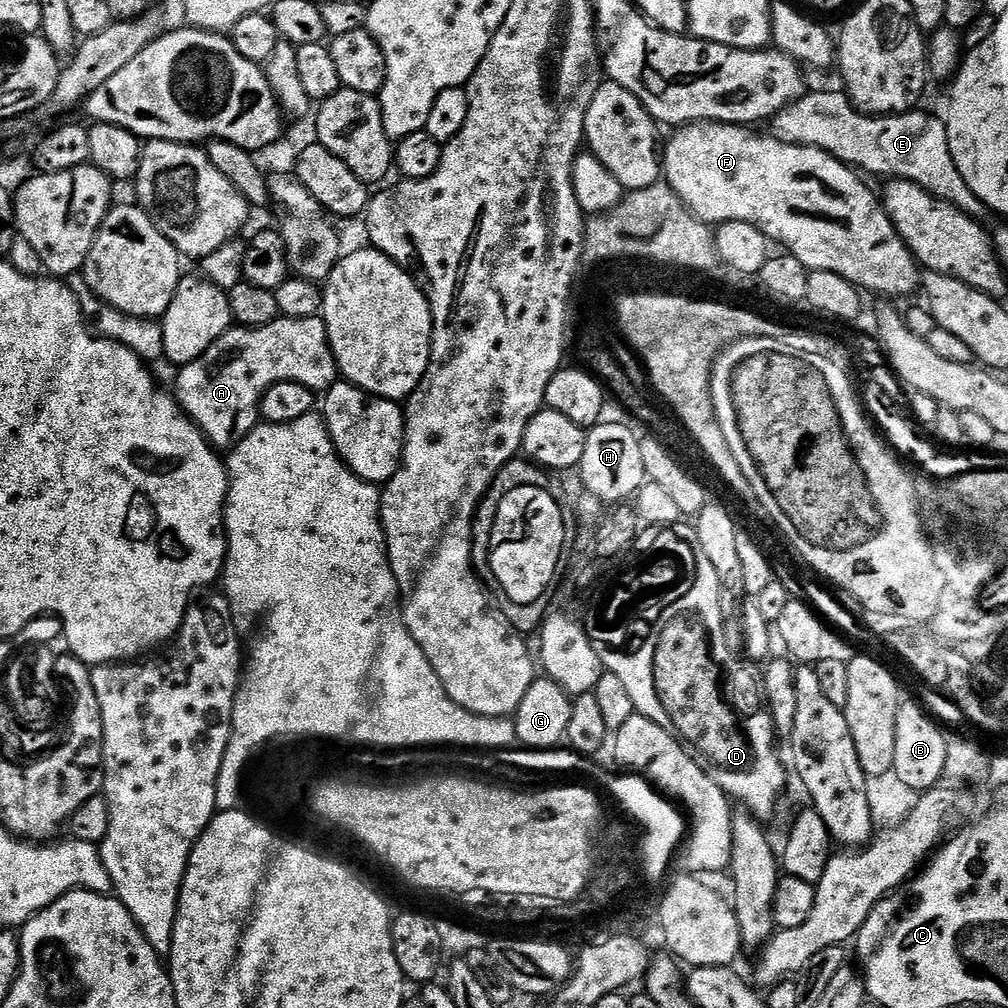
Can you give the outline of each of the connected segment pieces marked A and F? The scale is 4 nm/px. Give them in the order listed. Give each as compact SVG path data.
M286 316L261 328L233 326L207 354L177 372L175 399L217 450L235 448L256 427L261 400L276 383L293 380L320 394L338 380L336 359L320 316Z
M697 120L673 132L676 133L669 138L668 149L662 152L662 176L698 219L711 226L726 222L752 224L769 241L784 244L780 246L798 258L809 272L838 274L865 293L908 296L915 288L917 291L922 272L916 257L897 234L881 197L877 193L875 196L849 165L809 144L792 144L774 134L759 136L751 127L721 124L718 120Z

